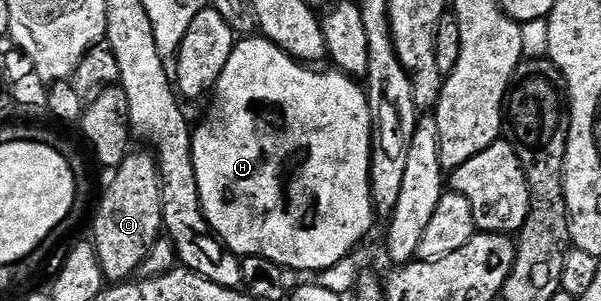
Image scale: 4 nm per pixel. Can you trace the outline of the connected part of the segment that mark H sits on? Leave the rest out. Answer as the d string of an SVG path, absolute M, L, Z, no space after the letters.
M253 34L253 35L251 35L251 36L249 36L249 37L247 37L247 38L244 38L244 39L241 39L241 40L240 40L240 41L239 41L239 43L237 43L237 45L236 45L236 48L235 48L235 49L234 49L234 50L233 50L233 51L232 51L232 53L231 53L231 54L230 54L230 62L226 62L226 70L222 70L222 74L221 74L221 75L220 75L220 77L219 77L219 78L218 78L218 82L217 82L217 83L216 83L216 86L215 86L215 89L214 89L214 91L213 91L213 92L212 92L212 93L211 93L211 96L210 96L210 99L211 99L211 98L212 98L212 105L210 105L210 106L209 106L209 108L208 108L208 112L209 112L209 116L208 116L208 117L206 117L206 118L205 118L205 120L204 120L204 121L202 121L202 122L201 122L201 124L200 124L200 125L198 125L198 126L197 126L197 125L195 125L195 128L194 128L194 131L193 131L193 133L192 133L192 157L193 157L193 158L194 158L194 174L195 174L195 175L196 175L196 177L197 177L197 178L198 178L198 190L199 190L199 191L200 191L200 205L201 205L201 206L202 206L202 210L203 210L203 211L204 211L204 217L206 217L206 219L208 219L208 225L209 225L209 226L210 226L210 227L212 227L212 230L213 230L213 232L215 232L215 233L216 233L216 235L217 235L217 236L219 236L219 237L220 237L220 239L221 239L221 240L223 240L223 242L224 242L224 244L225 244L225 245L226 245L226 246L227 246L227 248L228 248L228 249L230 249L230 251L231 251L231 252L232 252L232 253L233 253L233 254L235 254L235 255L236 255L236 256L238 256L238 257L241 257L241 258L243 258L243 257L246 257L246 256L261 256L261 257L262 257L262 258L270 258L270 259L271 259L271 260L273 260L273 261L274 261L274 262L278 262L278 263L279 263L279 264L281 264L281 266L282 266L282 267L284 267L284 268L285 268L285 270L291 270L291 271L292 271L292 272L293 272L293 273L295 273L295 272L294 272L294 271L296 271L296 272L312 272L312 274L318 274L318 273L319 273L319 272L321 272L321 271L322 271L322 270L326 270L326 269L327 269L327 268L329 268L329 267L330 267L330 266L334 266L334 265L335 265L335 264L337 264L337 263L338 263L338 262L342 262L342 258L346 258L346 257L347 257L347 256L350 256L350 255L353 255L353 253L355 253L355 252L356 252L356 251L357 251L357 249L359 249L359 248L356 248L356 247L358 247L358 246L359 246L359 244L360 244L360 243L362 243L362 242L363 242L363 240L364 240L364 235L366 235L366 234L367 234L367 232L368 232L368 231L370 231L370 230L371 230L371 228L372 228L372 220L373 220L373 221L374 221L374 197L373 197L373 195L372 195L372 111L371 111L371 110L370 110L370 106L369 106L369 105L368 105L368 93L367 93L367 91L365 91L365 89L364 89L364 88L363 88L363 87L361 87L361 85L360 85L360 88L359 88L359 86L358 86L358 85L356 85L356 84L359 84L359 83L357 83L357 81L356 81L356 80L355 80L355 79L353 79L353 77L351 77L351 76L346 76L346 75L344 75L344 73L343 73L343 72L341 72L341 71L339 71L339 70L331 70L331 71L332 71L332 72L315 72L315 71L316 71L316 70L317 70L317 69L316 69L316 68L315 68L315 67L312 67L312 66L309 66L309 65L307 65L307 64L305 64L305 63L303 63L303 62L301 62L301 61L299 61L299 60L296 60L296 59L294 59L294 58L293 58L293 57L292 57L292 56L290 56L290 55L288 55L288 53L286 53L286 52L283 52L283 51L282 51L282 49L280 49L280 48L279 48L279 47L278 47L278 45L277 45L277 44L275 44L275 43L274 43L274 42L270 42L270 41L269 41L269 40L266 40L266 39L264 39L264 37L263 37L263 35L260 35L260 34Z

